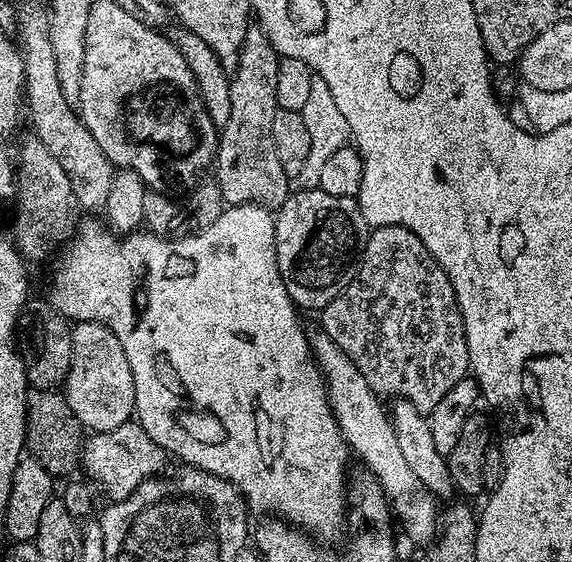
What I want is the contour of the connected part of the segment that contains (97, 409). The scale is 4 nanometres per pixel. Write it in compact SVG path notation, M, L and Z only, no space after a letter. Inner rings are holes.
M77 322L72 326L70 372L62 393L85 431L105 434L133 417L134 376L126 352L122 352L122 344L118 344L118 336L110 328L100 322Z

